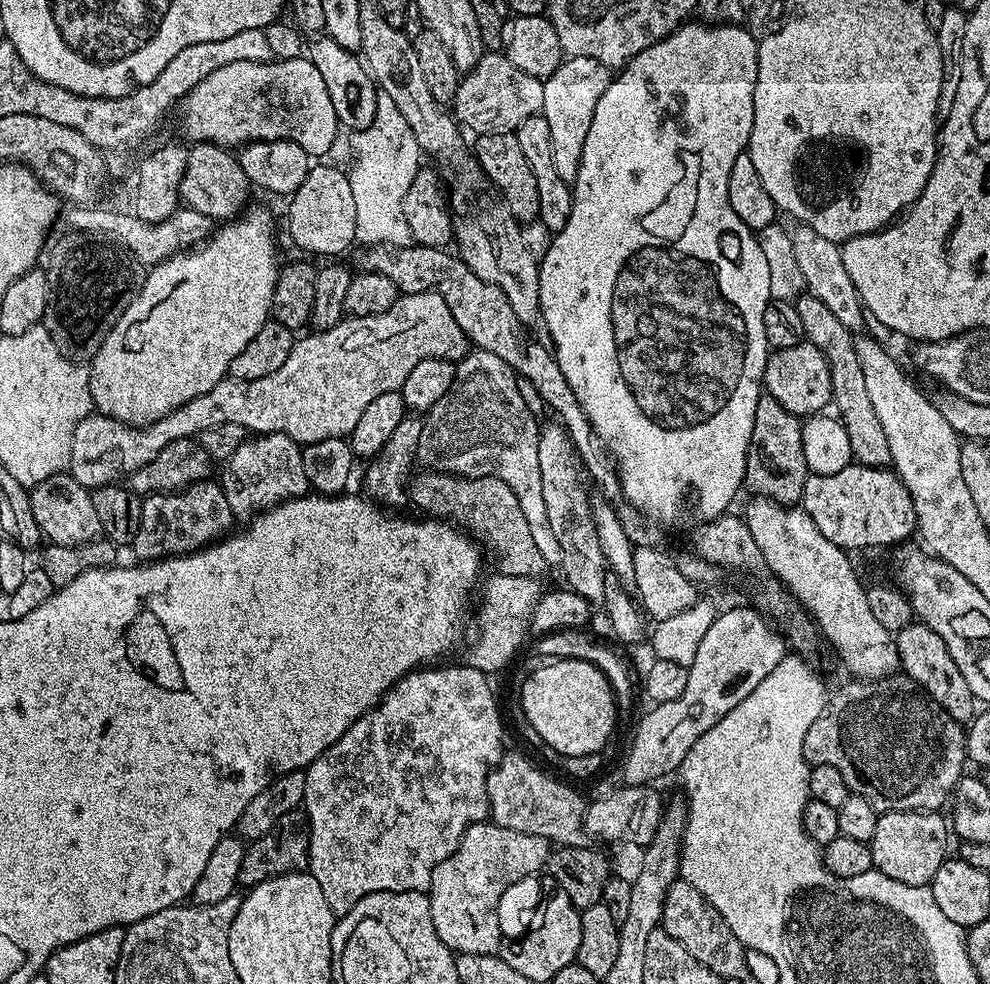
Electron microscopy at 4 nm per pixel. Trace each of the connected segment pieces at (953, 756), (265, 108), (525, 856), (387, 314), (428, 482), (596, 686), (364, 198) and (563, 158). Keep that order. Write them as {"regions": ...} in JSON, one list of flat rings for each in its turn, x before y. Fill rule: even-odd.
{"regions":[[[897,674,895,676,884,676,881,680,862,680,859,678,849,679,849,684,844,684,836,693,827,697,822,714,814,721,814,726,806,730,804,739,804,759,809,765,821,764,822,766,834,766,842,773,842,778,846,781,849,793,854,796,861,796,874,806,876,813,881,812,940,812,949,803,952,789,965,775,966,769,966,728,961,721,950,718,942,706,938,706,926,693,919,688,906,675]],[[304,56,293,60,276,60,275,62,230,62,230,66,222,66,221,69,206,74,206,78,202,78,202,82,198,82,198,86,194,86,194,90,190,90,184,97,183,108,184,132,189,136,189,141,219,144,221,148,229,150,236,150,245,144,253,144,259,140,292,140,298,146,302,146,302,150,306,150,309,157,324,158,327,157,324,155,335,146,336,135,342,132,340,119,338,114,334,114,334,105,330,102,330,93,326,90,326,81,323,80,322,73,314,66,314,62,310,62]],[[491,822,468,827,458,842,458,850,446,862,438,862,426,893,438,938,454,954,499,953,502,940,496,925,498,900,514,882,536,876,539,868,547,865,549,853,549,841,534,834,506,830]],[[423,292,422,294,402,294,382,314,373,316,354,316,338,321,325,332,313,331,312,336,304,336,295,341,290,350,290,358,282,362,274,374,266,374,266,378,253,380,219,380,206,394,198,394,198,398,190,398,182,406,170,410,166,418,158,418,158,422,147,424,144,428,136,428,133,424,124,424,109,416,91,414,82,418,74,429,71,443,70,460,67,471,83,488,89,490,101,488,107,484,123,481,134,470,140,470,153,458,158,458,161,450,166,450,170,442,191,440,199,437,200,432,212,426,227,423,242,426,249,433,281,432,294,438,297,444,313,444,322,442,322,438,351,437,354,426,358,426,358,418,362,418,366,406,374,402,382,394,399,392,410,375,410,370,418,366,418,362,427,360,447,360,455,357,455,352,466,344,464,331,450,314,446,302,438,294]],[[424,470,408,481,408,498,432,518,443,518,465,533,471,534,485,549,492,551,496,564,505,576,543,577,550,561,542,558,542,550,530,534,530,522,525,505,516,497,511,483,497,476,468,478,452,476,448,472]],[[552,658,541,664,520,688,520,708,529,726,540,735,539,743,573,758,600,754,618,721,610,682,590,662]],[[383,94,376,97,376,109,374,110,374,122,359,133,356,144,356,161,348,172,350,190,354,194,354,211,358,213,356,219,356,238,364,246,387,246,390,248,402,248,413,243,412,234,407,226,407,220,403,217,402,202,406,192,411,186,415,175,422,167,422,153,418,146,418,138,414,130,402,118,398,106,394,101]],[[570,56,560,64,554,74,543,81,540,112,550,126,550,154,562,182,570,186,575,185,578,178,582,150,586,146,586,136,590,134,590,124,594,122,596,103,602,98,602,94,606,94,612,78,613,73,602,66,602,62,594,58]]]}

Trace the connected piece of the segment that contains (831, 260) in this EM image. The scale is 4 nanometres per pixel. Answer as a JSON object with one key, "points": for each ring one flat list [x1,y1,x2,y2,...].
{"points":[[799,225,797,229,792,232,791,246,794,249,797,265,801,268,807,293,825,303,837,315,838,322,841,322,854,334,863,331,866,313,860,296,857,294,857,288,846,271,845,262,842,260,840,252,841,247,830,242,828,238,815,233,814,230,810,230,809,227]]}

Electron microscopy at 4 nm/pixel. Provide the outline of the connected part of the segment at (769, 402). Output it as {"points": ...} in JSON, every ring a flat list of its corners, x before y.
{"points":[[761,395,756,413,754,414,754,430,750,434,750,446,746,454,746,470,744,482,747,491,752,491,757,497,773,500,785,506,796,506,803,501,806,478,810,475,806,466,806,454,802,452,802,420,801,417,790,414,772,396]]}

